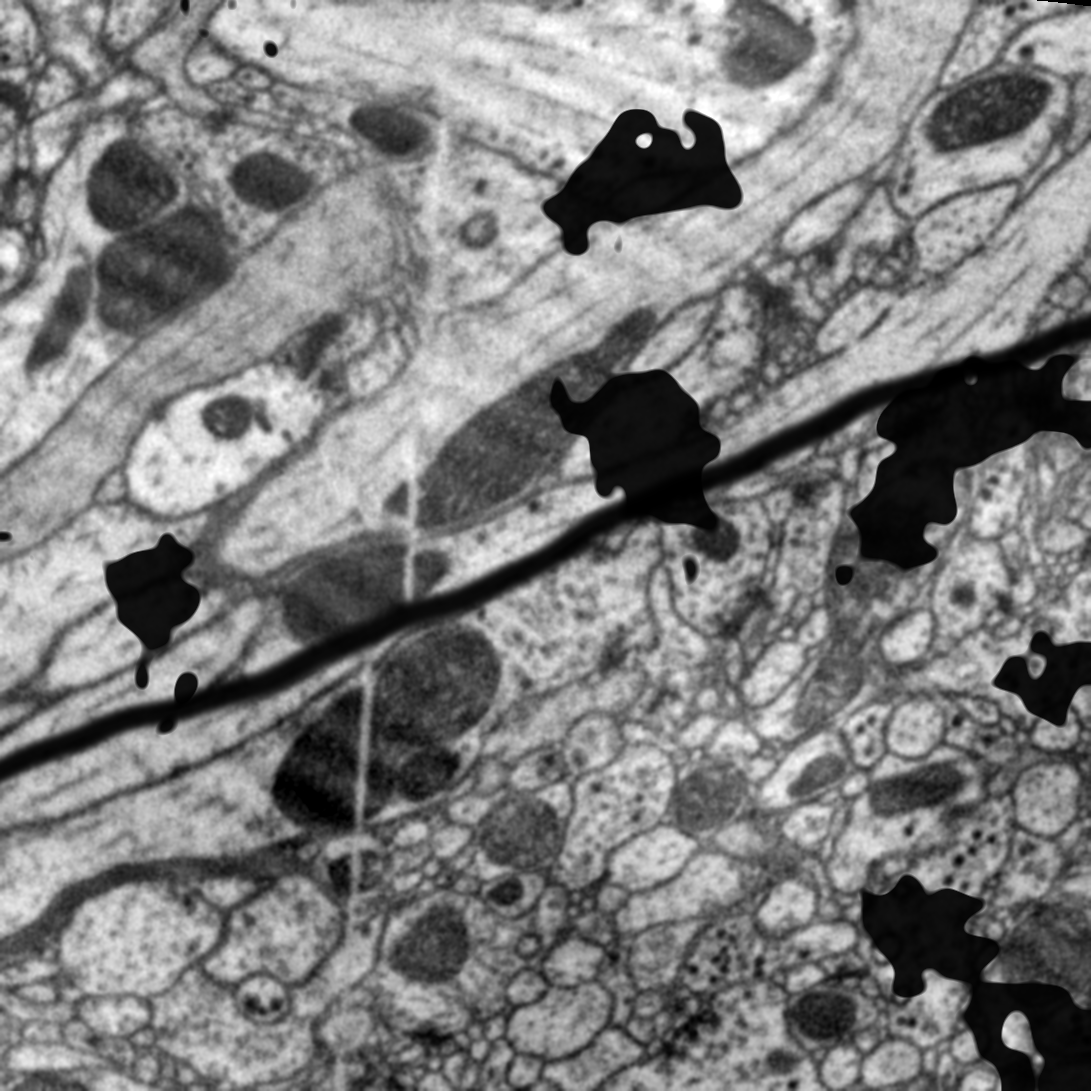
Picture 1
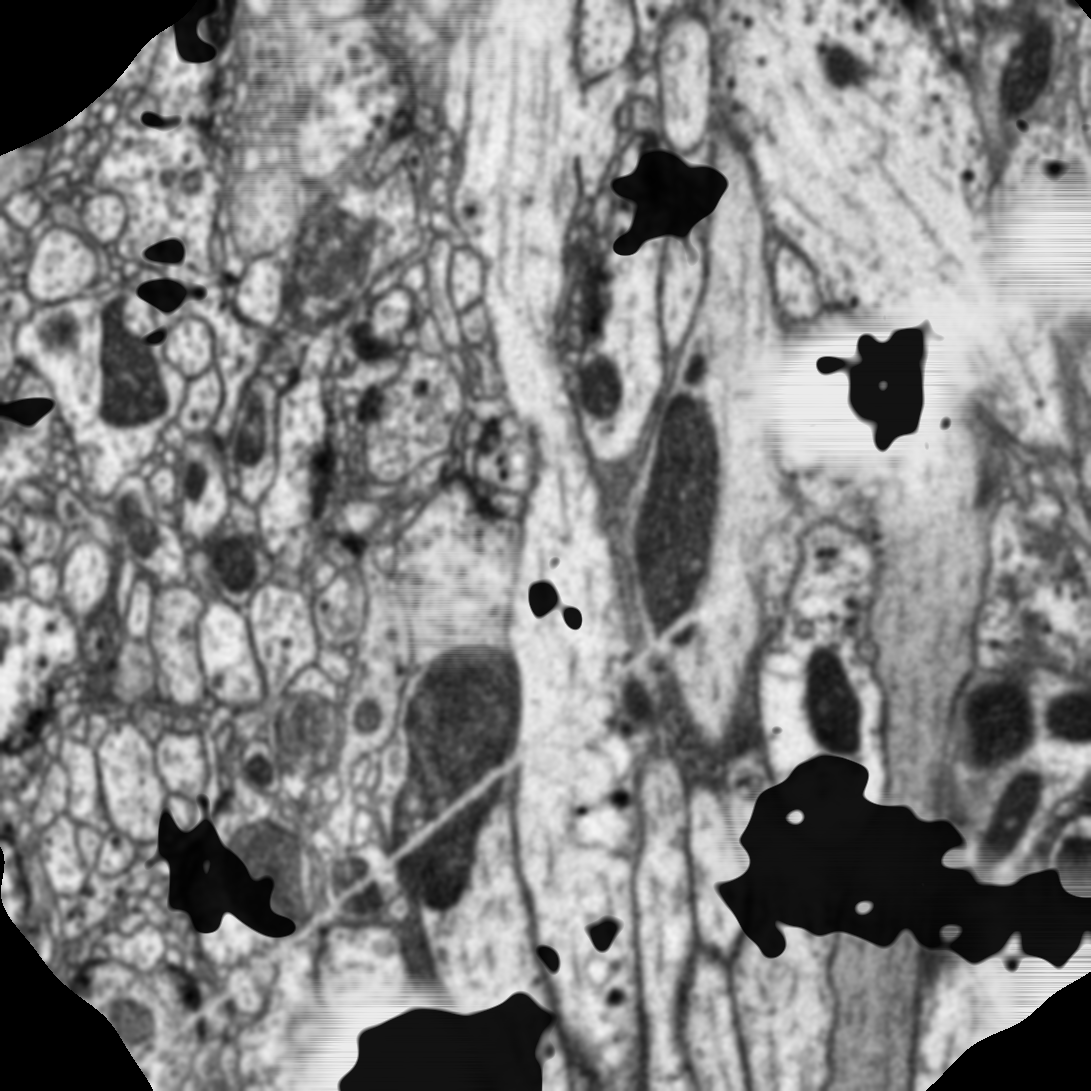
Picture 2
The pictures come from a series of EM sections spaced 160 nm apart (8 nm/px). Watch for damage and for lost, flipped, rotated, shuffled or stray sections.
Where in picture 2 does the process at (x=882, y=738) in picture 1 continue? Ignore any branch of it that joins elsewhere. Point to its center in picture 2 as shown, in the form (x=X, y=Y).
(x=200, y=402)

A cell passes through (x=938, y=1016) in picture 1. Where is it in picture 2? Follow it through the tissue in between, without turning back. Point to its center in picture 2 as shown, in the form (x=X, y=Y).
(x=1, y=448)

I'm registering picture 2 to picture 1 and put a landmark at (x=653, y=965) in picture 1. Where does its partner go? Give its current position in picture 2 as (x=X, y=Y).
(x=125, y=686)

